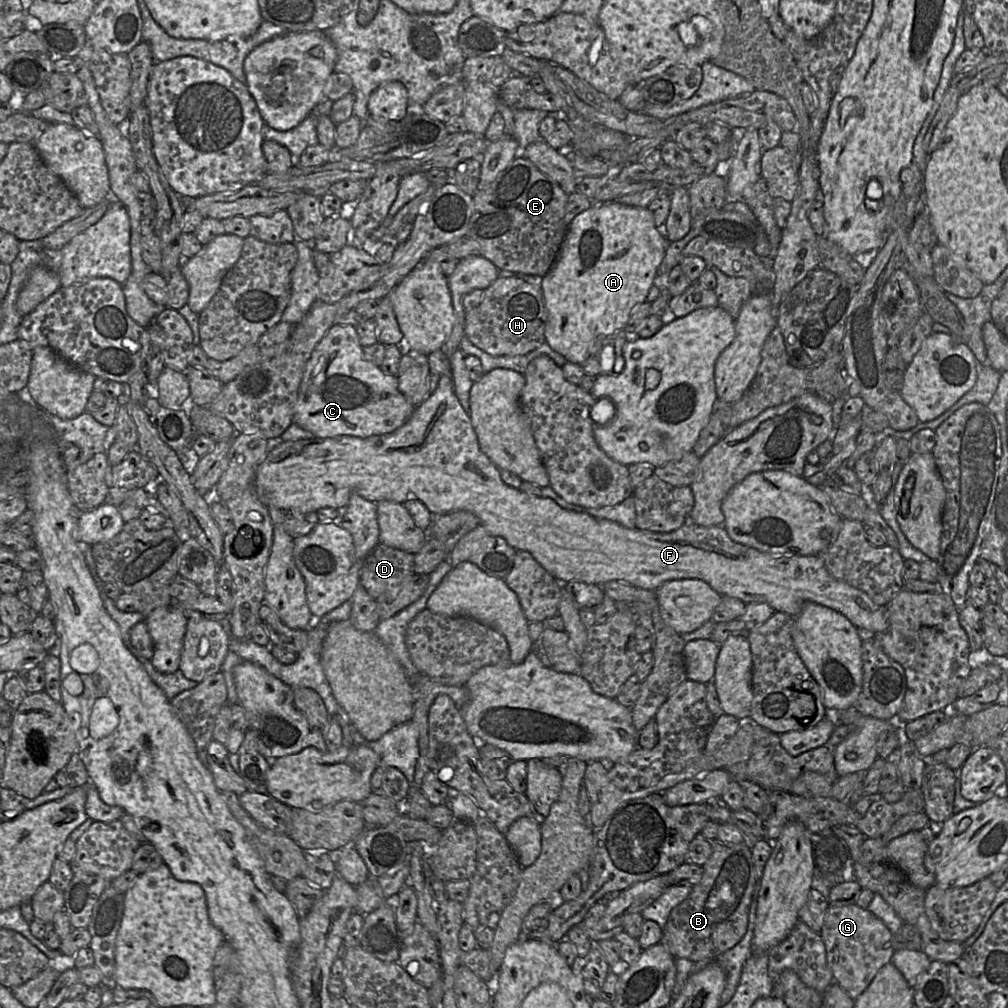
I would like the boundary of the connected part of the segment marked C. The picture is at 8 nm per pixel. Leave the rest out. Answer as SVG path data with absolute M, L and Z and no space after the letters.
M333 325L324 335L321 341L316 345L310 359L306 363L303 377L300 383L298 398L294 407L293 422L304 430L311 432L315 438L330 438L339 435L350 435L360 438L366 438L373 435L382 435L393 432L401 427L412 415L415 406L412 405L398 389L398 378L395 375L385 374L379 366L365 360L363 347L360 344L357 329L353 325Z

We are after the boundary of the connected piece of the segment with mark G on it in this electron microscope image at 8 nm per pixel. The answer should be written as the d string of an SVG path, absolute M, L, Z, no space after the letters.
M829 905L820 936L825 944L827 965L833 981L855 1000L871 983L876 973L891 962L894 949L889 928L871 913L858 905Z

